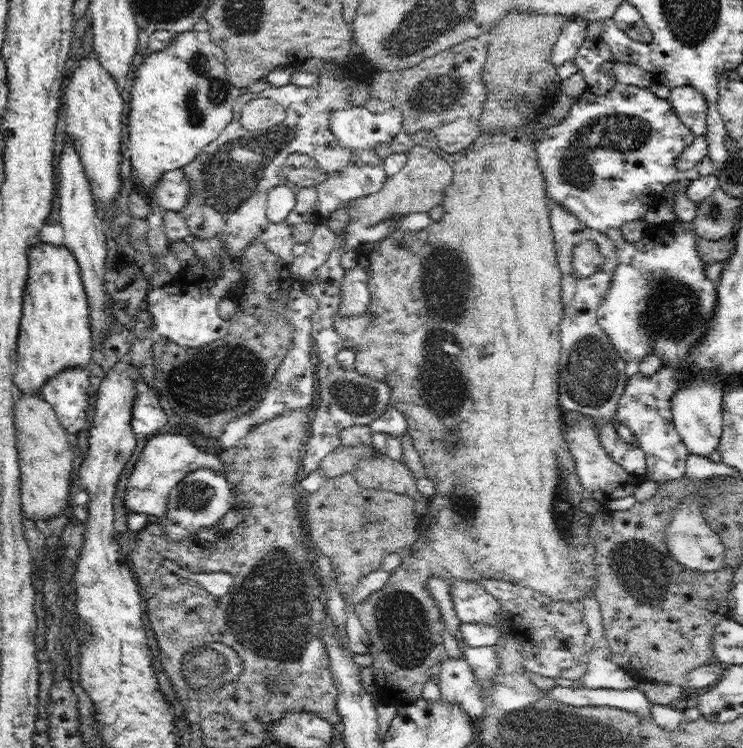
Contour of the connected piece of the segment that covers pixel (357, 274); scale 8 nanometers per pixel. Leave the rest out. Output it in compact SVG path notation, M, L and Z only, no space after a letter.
M357 266L347 270L341 282L341 304L338 313L342 316L362 315L371 302L368 279L364 268Z

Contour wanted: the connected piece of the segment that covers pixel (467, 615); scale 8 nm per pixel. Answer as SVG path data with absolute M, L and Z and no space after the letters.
M450 581L450 597L460 624L474 622L496 624L496 614L502 609L498 599L479 582Z

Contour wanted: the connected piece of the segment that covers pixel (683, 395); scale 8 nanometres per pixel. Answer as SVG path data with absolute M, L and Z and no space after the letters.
M708 372L701 377L688 379L673 394L671 400L671 413L673 423L681 436L682 442L692 454L710 456L711 452L717 450L720 437L723 432L723 390L719 374Z

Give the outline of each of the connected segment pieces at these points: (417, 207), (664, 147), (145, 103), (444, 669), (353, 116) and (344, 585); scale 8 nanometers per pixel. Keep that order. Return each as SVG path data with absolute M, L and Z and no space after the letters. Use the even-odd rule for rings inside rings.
M414 145L407 153L407 163L400 172L387 177L379 191L351 200L347 204L349 220L358 219L366 226L375 226L392 214L428 213L433 206L442 204L447 186L453 179L451 164L437 149Z
M619 82L614 84L614 88L608 94L596 96L591 90L587 89L581 96L572 104L568 116L562 119L559 123L549 126L545 129L545 135L537 142L536 149L539 160L539 167L541 168L545 189L551 206L562 205L565 206L570 214L578 217L584 226L588 226L605 235L608 230L620 230L622 226L628 222L638 219L644 219L644 214L648 212L658 200L662 200L664 192L673 182L684 180L684 178L696 178L696 176L688 176L688 172L678 171L676 169L676 158L680 156L680 152L686 150L688 144L692 144L695 136L692 131L682 123L670 99L662 99L656 94L649 91L649 87L636 87L634 85L626 85Z
M188 31L175 35L170 46L150 53L136 71L136 78L131 90L129 112L129 142L131 165L137 186L150 202L153 214L148 216L148 246L154 258L160 257L169 248L166 228L164 228L163 208L155 201L155 184L164 171L182 169L195 160L199 152L218 138L218 135L233 119L233 108L240 96L239 89L230 81L225 67L225 52L211 41L209 31Z
M458 640L463 659L448 658L440 665L438 685L441 698L452 705L458 705L468 717L478 720L484 714L484 703L479 695L479 685L471 666L464 659L463 652L468 644Z
M352 104L344 110L331 110L328 117L333 136L346 150L375 149L376 144L388 144L403 125L403 112L387 105L382 113L373 113Z
M351 472L327 478L316 492L310 493L303 509L303 518L308 543L318 546L323 556L328 556L331 560L332 575L344 600L366 574L381 568L380 564L386 554L401 553L406 546L411 547L420 536L417 527L420 517L415 512L413 497L382 489L362 488Z

